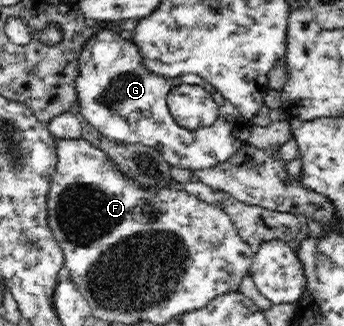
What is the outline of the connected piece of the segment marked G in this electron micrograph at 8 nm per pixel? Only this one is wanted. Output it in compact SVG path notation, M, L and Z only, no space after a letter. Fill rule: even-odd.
M105 29L97 32L85 45L82 51L80 74L76 77L76 92L79 99L74 110L80 115L81 120L91 124L95 130L103 134L107 139L119 144L141 144L147 147L157 148L167 163L172 167L188 170L205 170L217 166L231 155L239 151L250 136L249 121L241 115L235 106L222 96L208 81L195 74L166 78L145 69L142 64L142 54L135 42L123 38L113 29ZM181 84L200 85L204 87L214 98L218 105L218 119L209 128L200 128L189 131L179 127L175 123L173 115L168 110L166 97L168 91Z

